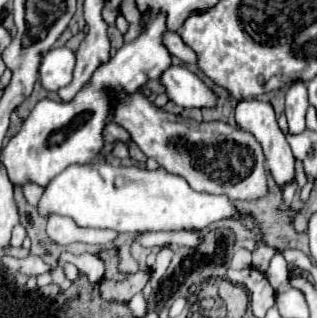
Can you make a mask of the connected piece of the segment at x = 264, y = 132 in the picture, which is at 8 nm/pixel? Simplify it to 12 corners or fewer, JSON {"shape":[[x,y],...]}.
{"shape":[[241,100],[235,120],[261,142],[275,182],[295,174],[295,156],[271,102]]}

